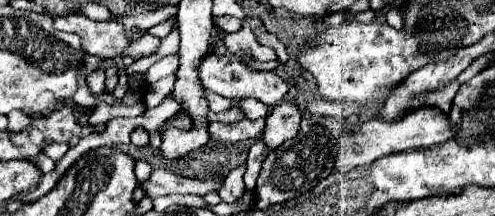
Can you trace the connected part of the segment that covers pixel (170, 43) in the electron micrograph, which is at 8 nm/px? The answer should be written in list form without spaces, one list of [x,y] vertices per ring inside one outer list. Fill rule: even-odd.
[[[173,29],[163,41],[161,41],[161,47],[159,47],[159,51],[157,51],[157,55],[159,57],[165,57],[165,55],[173,55],[173,53],[177,53],[177,49],[179,49],[179,35],[177,35],[177,29]]]

